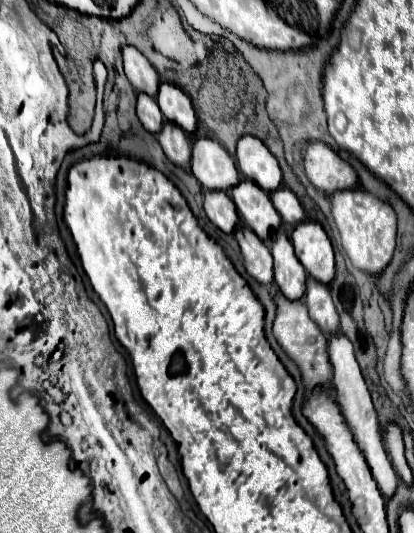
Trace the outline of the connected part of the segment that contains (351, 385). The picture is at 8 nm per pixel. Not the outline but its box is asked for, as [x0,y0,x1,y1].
[328,335,398,499]

